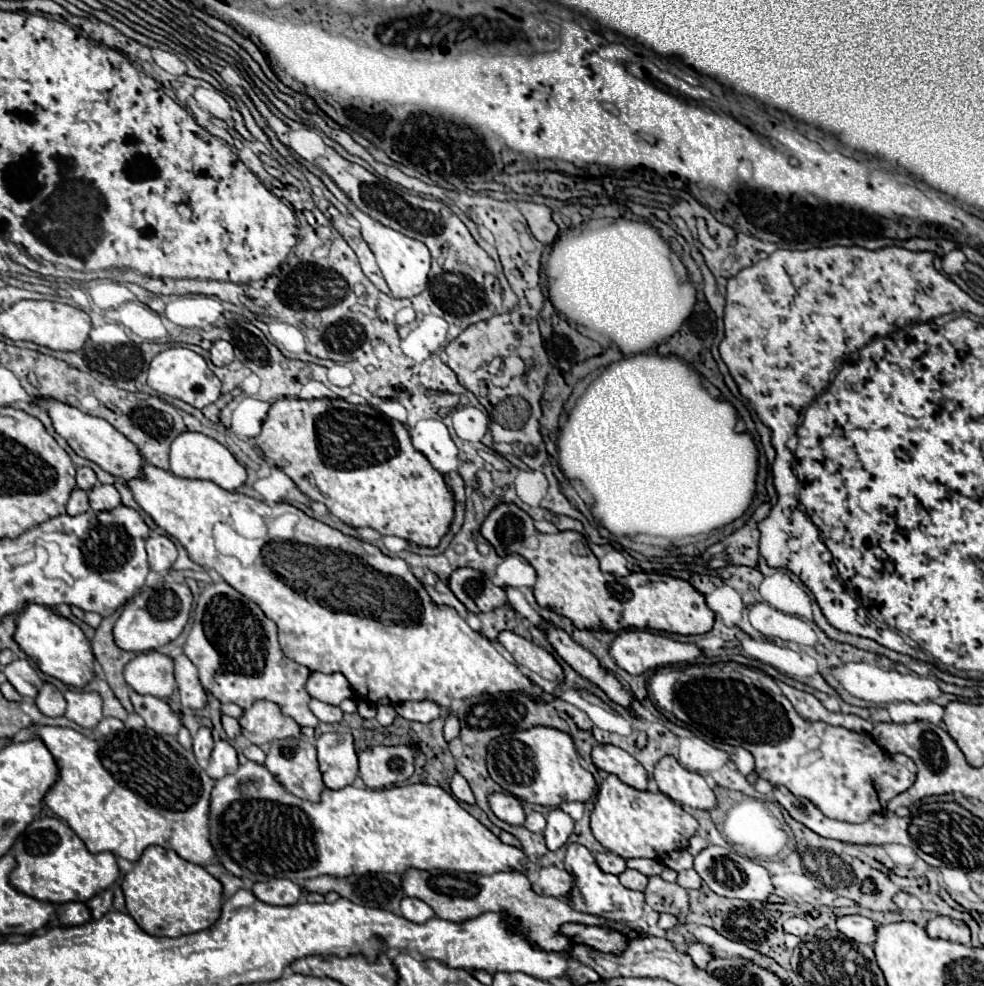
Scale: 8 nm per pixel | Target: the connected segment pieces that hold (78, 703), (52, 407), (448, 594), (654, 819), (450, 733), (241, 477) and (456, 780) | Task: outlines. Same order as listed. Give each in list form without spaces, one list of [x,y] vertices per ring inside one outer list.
[[[67,690],[65,700],[67,700],[65,716],[83,728],[93,730],[99,724],[99,720],[103,718],[101,700],[99,700],[99,694],[95,694],[95,692]]]
[[[35,398],[33,402],[47,408],[57,434],[63,436],[67,440],[67,444],[79,456],[89,458],[91,462],[99,464],[105,472],[109,472],[109,474],[113,474],[117,478],[123,478],[125,482],[129,482],[133,478],[145,478],[141,474],[143,466],[145,466],[145,458],[141,456],[139,448],[131,440],[127,440],[117,428],[113,428],[109,422],[105,422],[103,418],[95,418],[91,414],[85,414],[85,412],[81,412],[81,410],[69,406],[69,404],[57,402],[57,400],[39,400],[39,398]]]
[[[435,578],[435,584],[425,584],[425,588],[427,588],[429,596],[431,596],[437,604],[449,604],[449,606],[457,608],[463,616],[469,614],[469,612],[465,610],[465,606],[463,606],[463,604],[453,596],[453,592],[447,588],[447,584],[439,582],[439,578]]]
[[[609,774],[599,786],[597,802],[591,810],[591,830],[597,842],[621,858],[653,858],[661,860],[673,850],[685,850],[689,838],[695,836],[699,822],[687,814],[665,794],[639,792],[623,784],[617,776]]]
[[[449,712],[445,718],[445,740],[449,742],[455,736],[459,736],[459,718]]]
[[[183,432],[171,444],[171,472],[181,478],[201,478],[211,480],[225,490],[237,490],[245,484],[245,468],[235,460],[235,456],[219,444],[215,438],[205,436],[201,432]]]
[[[455,772],[455,776],[453,776],[453,782],[451,782],[451,792],[461,800],[461,802],[467,802],[467,804],[475,804],[475,798],[473,798],[473,792],[471,792],[471,788],[469,788],[469,784],[467,784],[467,780],[459,774],[459,772]]]

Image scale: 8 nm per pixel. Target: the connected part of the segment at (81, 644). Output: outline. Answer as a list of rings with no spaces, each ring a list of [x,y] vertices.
[[[31,604],[17,616],[17,630],[15,630],[17,644],[35,660],[35,664],[47,676],[61,680],[67,686],[85,688],[95,678],[95,654],[91,650],[91,642],[85,638],[83,630],[67,618],[57,616],[51,608]]]

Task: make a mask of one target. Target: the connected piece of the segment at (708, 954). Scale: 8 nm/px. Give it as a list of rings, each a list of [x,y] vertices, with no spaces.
[[[689,944],[685,950],[691,954],[695,966],[699,966],[699,968],[705,968],[707,962],[713,958],[713,952],[705,944]]]

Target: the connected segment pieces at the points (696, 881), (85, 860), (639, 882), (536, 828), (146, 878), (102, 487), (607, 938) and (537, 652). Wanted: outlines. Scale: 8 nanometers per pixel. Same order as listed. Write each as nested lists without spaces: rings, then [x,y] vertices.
[[[691,868],[691,870],[683,870],[683,872],[679,872],[679,878],[677,878],[677,884],[679,886],[683,886],[683,888],[695,888],[695,890],[699,890],[701,888],[701,884],[703,884],[703,880],[701,880],[701,876]]]
[[[35,818],[15,840],[11,854],[17,866],[9,874],[15,890],[51,904],[87,902],[91,896],[111,888],[119,878],[119,866],[111,852],[91,854],[81,838],[59,818]]]
[[[629,868],[623,874],[619,874],[619,880],[629,890],[645,890],[645,886],[649,882],[649,878],[645,874],[641,874],[639,870],[629,870]]]
[[[531,812],[531,814],[527,814],[527,818],[525,818],[525,828],[529,830],[529,832],[535,832],[535,834],[541,834],[543,830],[545,830],[545,816],[541,814],[541,812]]]
[[[149,846],[135,862],[135,868],[123,878],[127,912],[153,936],[181,936],[211,928],[221,916],[223,884],[203,866],[183,860],[177,852]]]
[[[97,484],[87,494],[89,494],[89,502],[93,510],[111,510],[121,504],[119,492],[111,484]]]
[[[565,924],[561,928],[563,934],[573,938],[573,942],[583,942],[599,952],[621,952],[627,946],[625,936],[619,932],[613,932],[609,928],[597,928],[597,926],[581,926],[581,924]]]
[[[501,632],[499,644],[507,652],[513,654],[513,658],[517,660],[519,666],[529,668],[531,672],[535,672],[541,678],[547,678],[551,682],[559,682],[559,684],[565,682],[565,674],[563,674],[561,664],[545,648],[541,648],[541,646],[533,644],[531,640],[525,640],[513,632]]]

